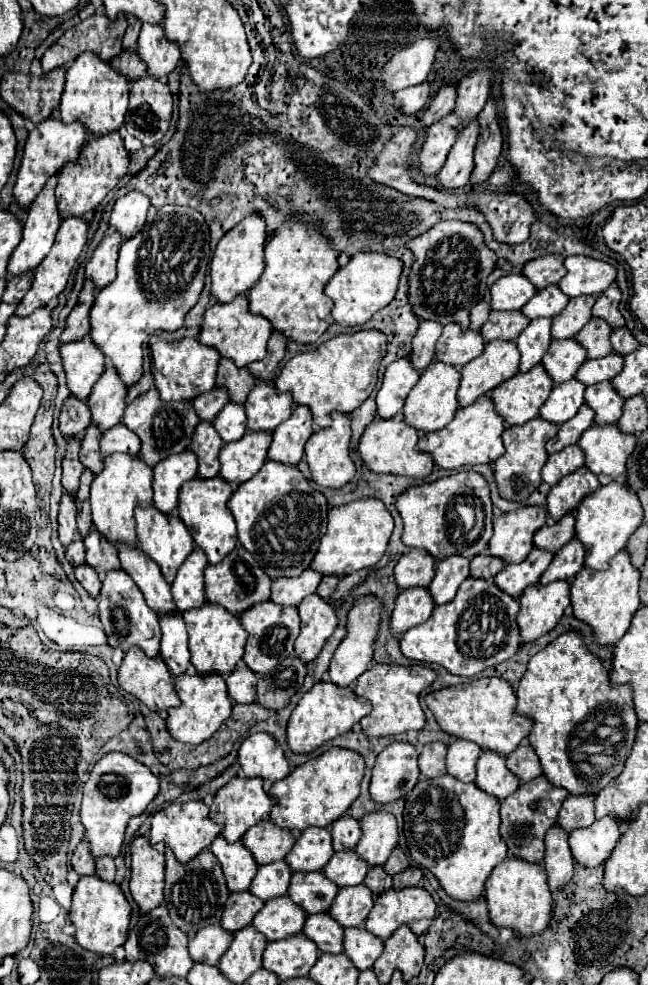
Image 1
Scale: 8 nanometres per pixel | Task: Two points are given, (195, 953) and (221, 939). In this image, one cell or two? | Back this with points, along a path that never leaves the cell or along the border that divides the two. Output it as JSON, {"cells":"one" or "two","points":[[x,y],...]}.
{"cells":"one","points":[[207,939]]}

